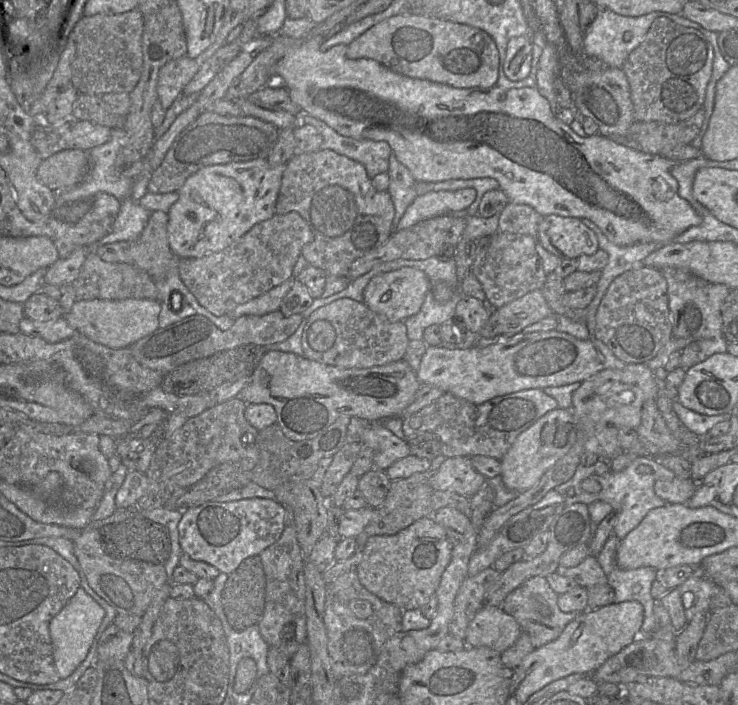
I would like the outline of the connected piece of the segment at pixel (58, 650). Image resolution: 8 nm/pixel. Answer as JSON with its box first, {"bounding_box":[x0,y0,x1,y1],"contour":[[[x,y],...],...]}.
{"bounding_box":[49,586,105,679],"contour":[[[80,586],[65,607],[51,620],[49,629],[54,662],[60,679],[72,675],[85,660],[105,615],[105,610]]]}

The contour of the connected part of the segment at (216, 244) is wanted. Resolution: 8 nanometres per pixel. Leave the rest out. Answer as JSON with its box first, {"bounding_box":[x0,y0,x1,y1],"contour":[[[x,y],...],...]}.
{"bounding_box":[168,159,286,258],"contour":[[[266,159],[231,162],[206,166],[191,175],[179,190],[178,200],[168,211],[168,242],[173,254],[180,258],[200,258],[222,251],[256,224],[276,215],[276,202],[286,165],[271,166]]]}

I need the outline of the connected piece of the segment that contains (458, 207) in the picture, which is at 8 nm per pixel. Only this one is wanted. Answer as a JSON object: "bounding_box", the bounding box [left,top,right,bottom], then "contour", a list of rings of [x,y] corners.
{"bounding_box":[396,188,476,231],"contour":[[[474,188],[456,191],[432,191],[420,195],[407,207],[396,231],[408,229],[430,218],[466,210],[476,199]]]}

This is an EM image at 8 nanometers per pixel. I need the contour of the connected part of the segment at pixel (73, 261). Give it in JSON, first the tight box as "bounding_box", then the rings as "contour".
{"bounding_box":[44,246,90,285],"contour":[[[82,246],[75,249],[68,257],[58,259],[47,269],[44,284],[73,285],[89,253],[90,247]]]}

